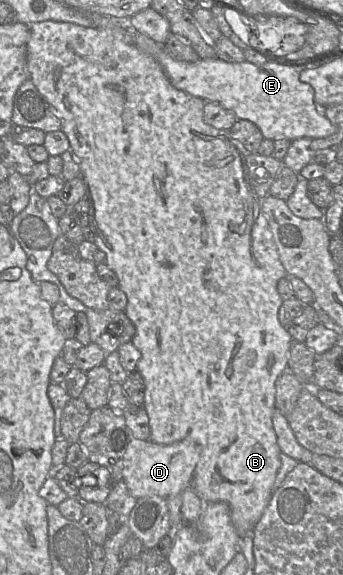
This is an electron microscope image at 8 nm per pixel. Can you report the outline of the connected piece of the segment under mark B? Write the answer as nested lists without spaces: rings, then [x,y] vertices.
[[[46,20],[36,22],[28,25],[30,28],[30,39],[27,44],[27,66],[30,73],[30,80],[36,86],[38,91],[45,97],[49,104],[53,107],[55,113],[60,118],[62,127],[61,130],[66,134],[70,150],[77,157],[80,167],[80,177],[84,180],[87,187],[87,199],[89,201],[89,225],[92,228],[95,236],[95,244],[100,248],[106,256],[107,266],[115,272],[118,277],[118,287],[127,296],[127,306],[125,314],[135,325],[136,332],[132,338],[133,345],[141,352],[141,358],[137,363],[137,371],[141,374],[145,384],[144,405],[147,415],[149,417],[150,425],[150,440],[162,445],[172,444],[182,440],[191,440],[200,447],[200,459],[194,470],[192,487],[197,495],[204,502],[225,502],[231,509],[231,521],[240,538],[247,534],[253,533],[253,529],[260,520],[265,508],[274,492],[274,482],[277,472],[280,468],[280,454],[281,450],[277,443],[277,436],[273,427],[272,416],[275,410],[276,403],[276,388],[275,382],[279,375],[288,368],[290,344],[293,340],[291,334],[284,327],[278,317],[280,306],[283,302],[277,290],[277,283],[280,279],[287,276],[286,270],[283,267],[277,247],[273,240],[268,221],[265,214],[261,211],[260,199],[256,196],[252,181],[249,176],[248,167],[246,164],[247,151],[243,145],[233,138],[229,131],[216,129],[206,123],[204,120],[204,105],[205,100],[193,95],[190,95],[182,90],[175,88],[167,78],[161,65],[149,54],[139,50],[135,45],[127,40],[127,30],[121,27],[107,27],[107,28],[90,28],[80,26],[70,22],[56,22]]]

